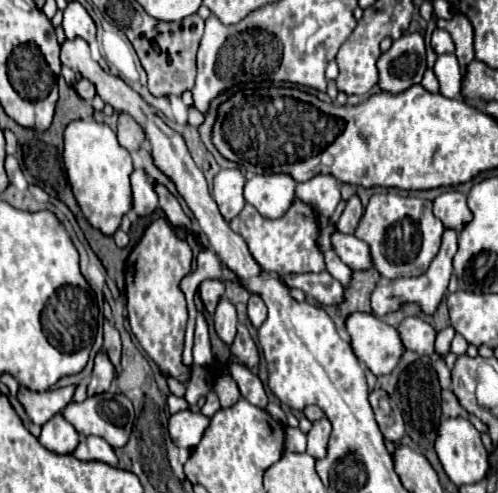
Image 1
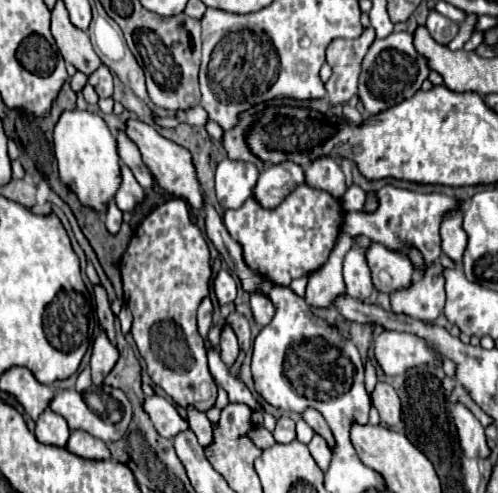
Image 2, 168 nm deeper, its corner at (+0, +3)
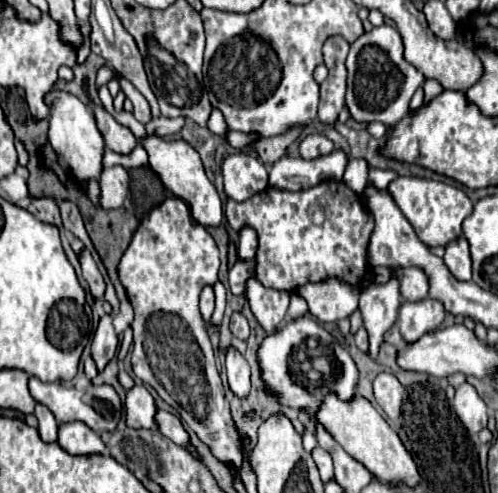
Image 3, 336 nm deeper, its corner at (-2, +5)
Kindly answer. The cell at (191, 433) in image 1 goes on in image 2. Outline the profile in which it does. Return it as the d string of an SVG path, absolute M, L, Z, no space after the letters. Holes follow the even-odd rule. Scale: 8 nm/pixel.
M160 395L146 397L144 409L150 415L156 431L166 439L172 439L176 437L176 433L182 433L184 429L188 429L188 421L178 413L178 409L168 399Z

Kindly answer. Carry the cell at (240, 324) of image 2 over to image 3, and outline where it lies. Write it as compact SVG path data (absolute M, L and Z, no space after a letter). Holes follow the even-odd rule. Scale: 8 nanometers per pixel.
M232 313L232 319L230 319L230 331L238 337L238 339L248 339L250 335L250 327L248 327L248 321L242 313Z

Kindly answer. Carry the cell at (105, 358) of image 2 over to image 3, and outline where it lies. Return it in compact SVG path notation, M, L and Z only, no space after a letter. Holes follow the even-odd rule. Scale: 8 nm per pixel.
M104 315L92 339L92 357L96 361L98 371L102 371L106 363L116 357L116 349L118 349L118 337L112 327L112 315Z

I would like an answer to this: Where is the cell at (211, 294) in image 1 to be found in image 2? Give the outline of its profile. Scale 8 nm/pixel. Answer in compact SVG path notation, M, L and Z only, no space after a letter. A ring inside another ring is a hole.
M222 269L214 277L214 293L216 293L216 299L220 305L232 303L236 299L236 281L226 269Z

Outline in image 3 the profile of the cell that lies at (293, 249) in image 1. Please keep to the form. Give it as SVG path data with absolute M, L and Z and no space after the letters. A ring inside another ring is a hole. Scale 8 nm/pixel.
M326 181L304 191L282 191L268 187L262 193L238 203L228 199L226 219L234 231L240 231L244 225L256 229L258 233L258 251L256 251L256 277L264 287L278 291L294 291L306 283L320 283L326 279L340 279L356 289L362 289L366 281L374 279L372 267L368 263L368 239L374 229L372 215L362 207L360 197L342 181ZM314 213L322 213L322 223L314 221Z

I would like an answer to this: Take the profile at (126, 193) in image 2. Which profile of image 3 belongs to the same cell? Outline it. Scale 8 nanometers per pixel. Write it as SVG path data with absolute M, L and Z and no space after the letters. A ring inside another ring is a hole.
M120 165L104 169L100 179L100 207L104 209L118 209L122 207L126 195L128 195L128 171Z

